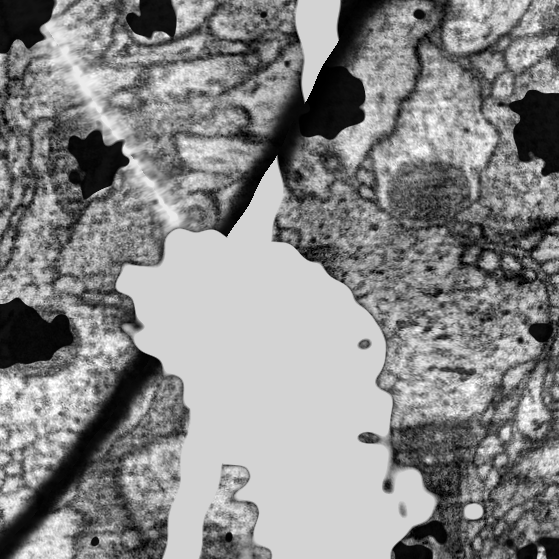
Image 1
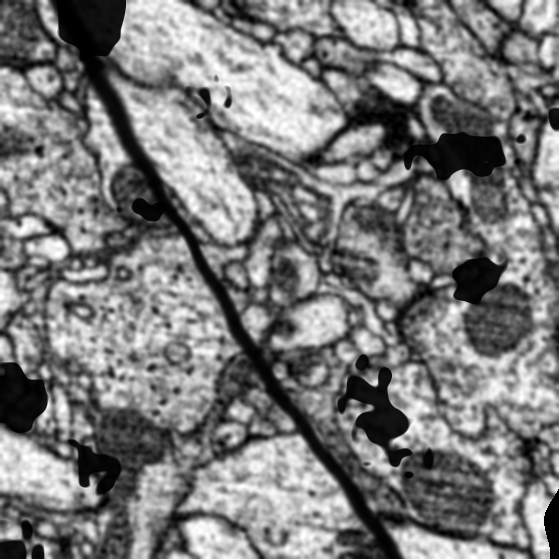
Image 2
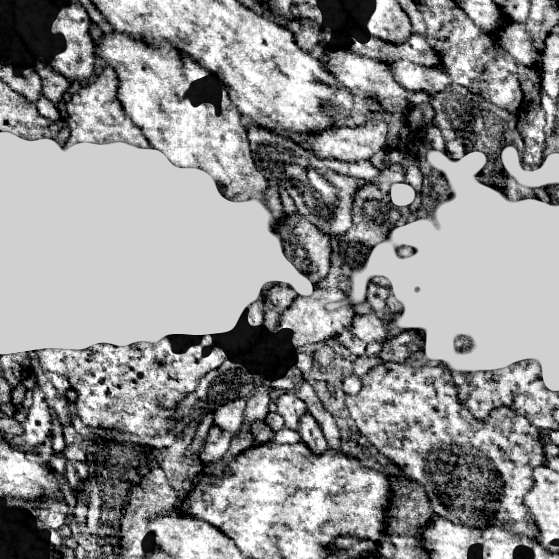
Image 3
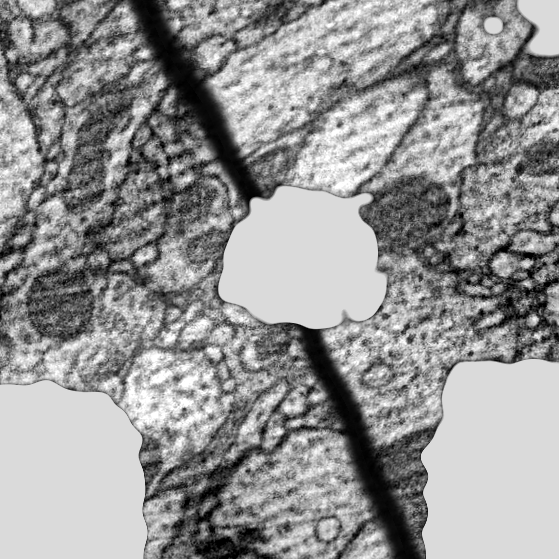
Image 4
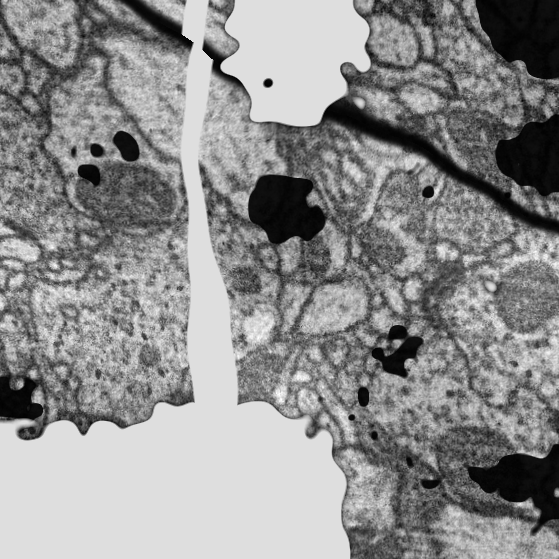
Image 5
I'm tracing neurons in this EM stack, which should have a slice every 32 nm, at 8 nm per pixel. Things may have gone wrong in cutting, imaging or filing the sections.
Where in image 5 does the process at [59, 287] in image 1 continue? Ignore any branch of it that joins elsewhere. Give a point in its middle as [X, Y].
[504, 249]

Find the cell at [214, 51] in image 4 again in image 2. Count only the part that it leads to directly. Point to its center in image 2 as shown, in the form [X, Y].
[297, 44]

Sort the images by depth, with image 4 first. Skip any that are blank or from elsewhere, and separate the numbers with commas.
4, 2, 5, 3, 1

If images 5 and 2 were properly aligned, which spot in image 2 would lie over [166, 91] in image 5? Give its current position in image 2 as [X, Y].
[148, 120]

